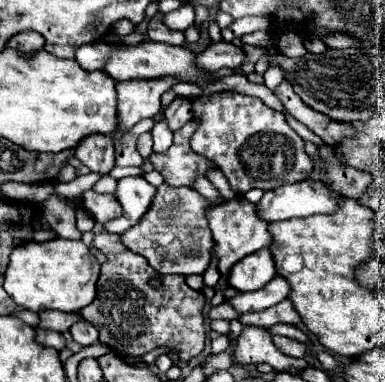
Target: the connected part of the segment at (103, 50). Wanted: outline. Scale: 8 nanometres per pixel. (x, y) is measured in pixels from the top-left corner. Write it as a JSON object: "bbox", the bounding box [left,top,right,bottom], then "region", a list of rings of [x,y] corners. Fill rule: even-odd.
{"bbox":[76,42,114,70],"region":[[[92,42],[92,44],[82,44],[80,48],[76,48],[76,62],[80,64],[80,68],[84,70],[104,70],[106,58],[114,48],[106,42]]]}

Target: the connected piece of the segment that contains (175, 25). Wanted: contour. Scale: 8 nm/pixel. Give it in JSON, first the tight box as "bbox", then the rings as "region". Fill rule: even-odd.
{"bbox":[162,4,194,32],"region":[[[182,4],[178,10],[164,14],[162,22],[170,28],[170,30],[180,30],[184,32],[188,26],[194,24],[194,8],[190,4]]]}

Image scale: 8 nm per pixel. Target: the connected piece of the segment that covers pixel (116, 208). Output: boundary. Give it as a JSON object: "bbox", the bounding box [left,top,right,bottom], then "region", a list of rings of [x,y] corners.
{"bbox":[80,190,120,224],"region":[[[88,190],[82,194],[80,206],[90,212],[100,224],[114,216],[120,216],[120,204],[112,194],[96,194],[94,190]]]}

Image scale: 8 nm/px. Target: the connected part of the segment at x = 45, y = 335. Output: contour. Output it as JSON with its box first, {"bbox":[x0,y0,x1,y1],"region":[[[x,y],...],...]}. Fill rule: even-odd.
{"bbox":[36,328,66,350],"region":[[[36,328],[36,340],[40,344],[50,346],[50,348],[56,348],[56,350],[62,350],[66,346],[64,336],[60,332],[52,332],[52,330],[40,330],[40,328]]]}

